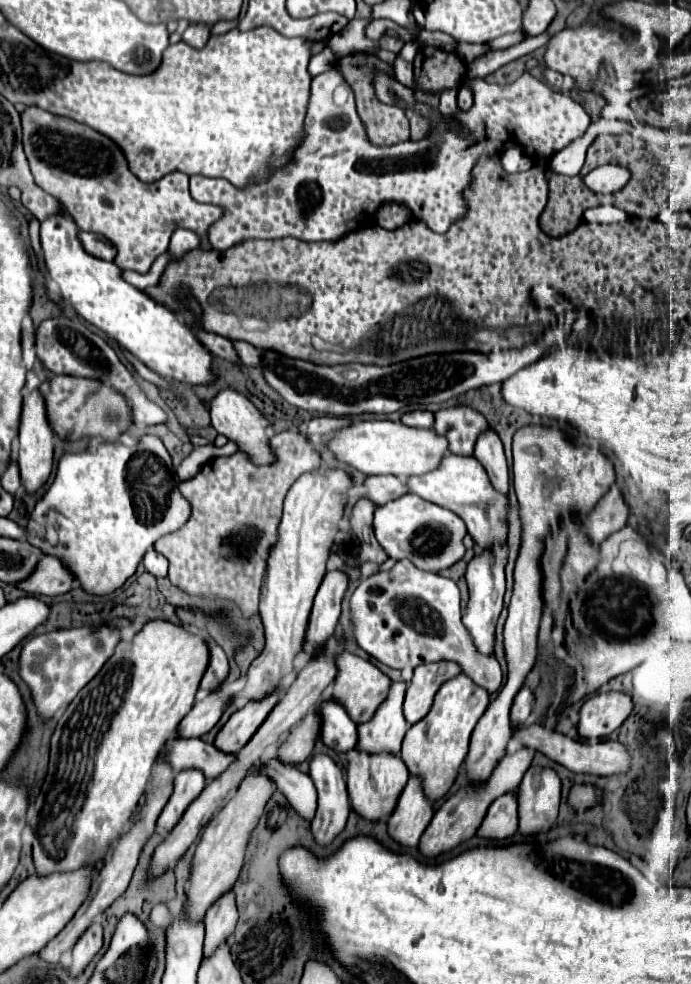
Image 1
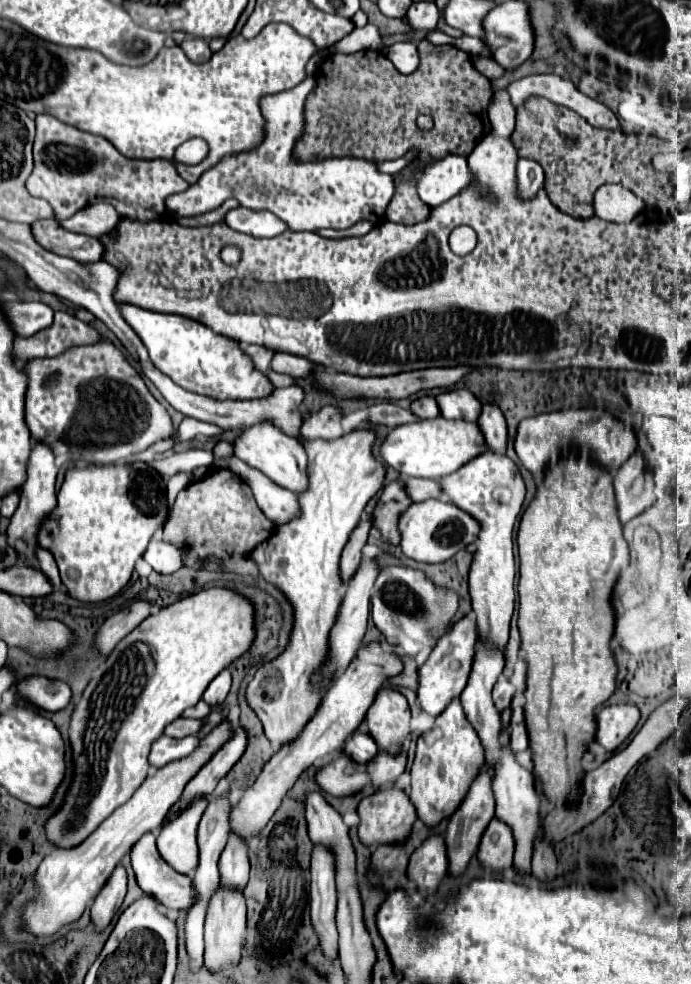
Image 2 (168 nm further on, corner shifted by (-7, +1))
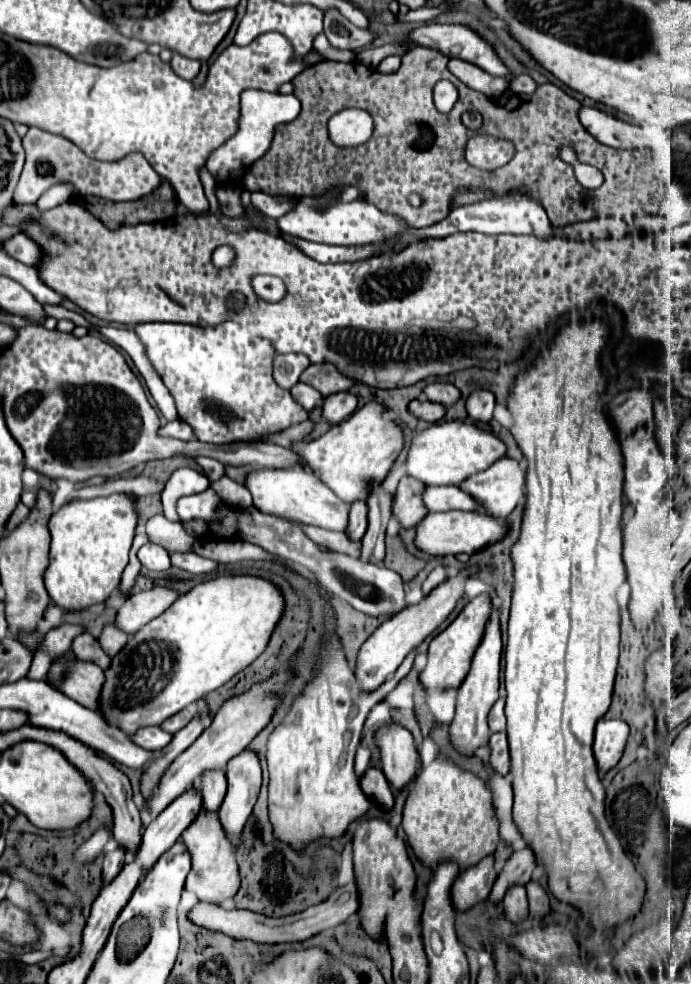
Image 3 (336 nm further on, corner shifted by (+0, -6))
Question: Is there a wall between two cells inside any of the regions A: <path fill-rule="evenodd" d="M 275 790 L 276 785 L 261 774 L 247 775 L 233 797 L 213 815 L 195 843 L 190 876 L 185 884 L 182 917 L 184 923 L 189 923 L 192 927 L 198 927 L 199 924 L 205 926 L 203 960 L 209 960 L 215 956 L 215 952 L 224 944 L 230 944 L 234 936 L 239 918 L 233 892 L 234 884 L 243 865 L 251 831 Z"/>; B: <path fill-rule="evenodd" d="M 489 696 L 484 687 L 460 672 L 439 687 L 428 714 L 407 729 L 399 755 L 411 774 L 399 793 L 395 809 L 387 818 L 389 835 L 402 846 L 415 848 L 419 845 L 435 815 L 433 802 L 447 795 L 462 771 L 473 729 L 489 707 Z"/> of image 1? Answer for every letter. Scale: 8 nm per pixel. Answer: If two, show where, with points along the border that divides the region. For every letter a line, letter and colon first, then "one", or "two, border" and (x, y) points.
A: two, border (232, 890), (223, 895), (205, 913), (203, 923)
B: two, border (411, 774), (419, 773), (422, 776), (425, 791), (433, 801)

